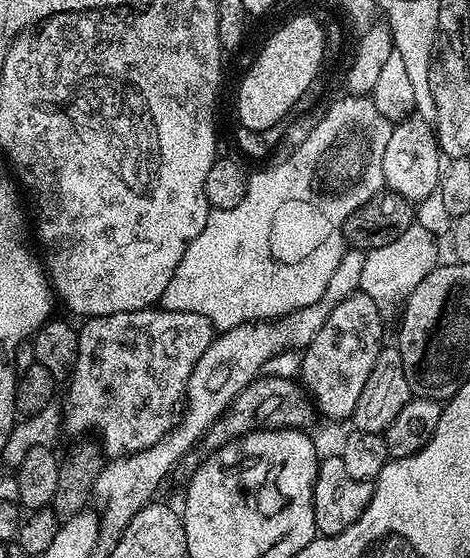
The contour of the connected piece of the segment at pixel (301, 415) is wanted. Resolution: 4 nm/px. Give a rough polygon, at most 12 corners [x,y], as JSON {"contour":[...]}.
{"contour":[[256,377],[205,432],[209,451],[257,429],[300,429],[314,406],[294,378]]}

